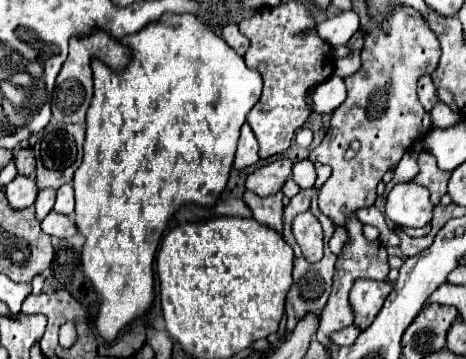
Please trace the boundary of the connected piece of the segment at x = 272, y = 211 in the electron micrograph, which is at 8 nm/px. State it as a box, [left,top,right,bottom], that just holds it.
[244,191,284,233]

